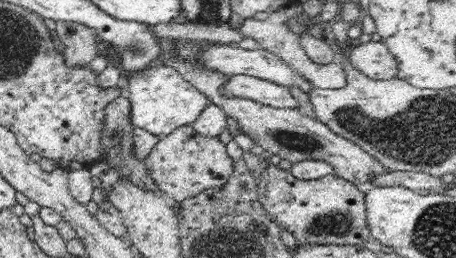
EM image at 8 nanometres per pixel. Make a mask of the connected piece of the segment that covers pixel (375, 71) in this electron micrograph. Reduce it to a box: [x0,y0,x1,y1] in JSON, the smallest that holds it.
[348,42,399,80]

